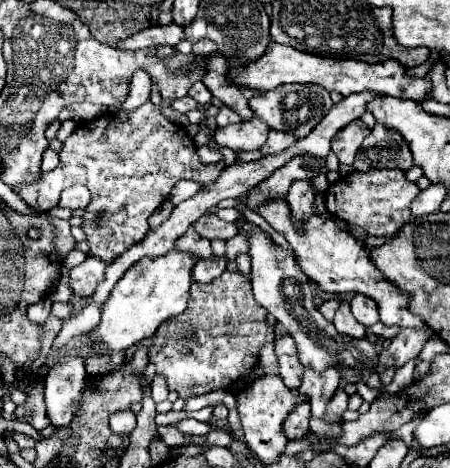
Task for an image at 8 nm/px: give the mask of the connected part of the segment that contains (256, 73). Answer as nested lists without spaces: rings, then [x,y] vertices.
[[[270,42],[266,54],[258,62],[254,62],[246,68],[234,64],[230,78],[234,78],[234,82],[238,82],[246,88],[258,90],[258,92],[274,90],[280,84],[298,82],[298,84],[318,84],[318,86],[326,88],[328,92],[338,92],[342,96],[358,94],[364,90],[370,90],[376,96],[392,96],[392,98],[408,98],[408,100],[428,100],[432,96],[430,78],[410,78],[406,74],[406,68],[394,60],[368,64],[368,62],[358,62],[358,60],[324,58],[324,56],[306,54],[296,48],[276,44],[276,42]]]

